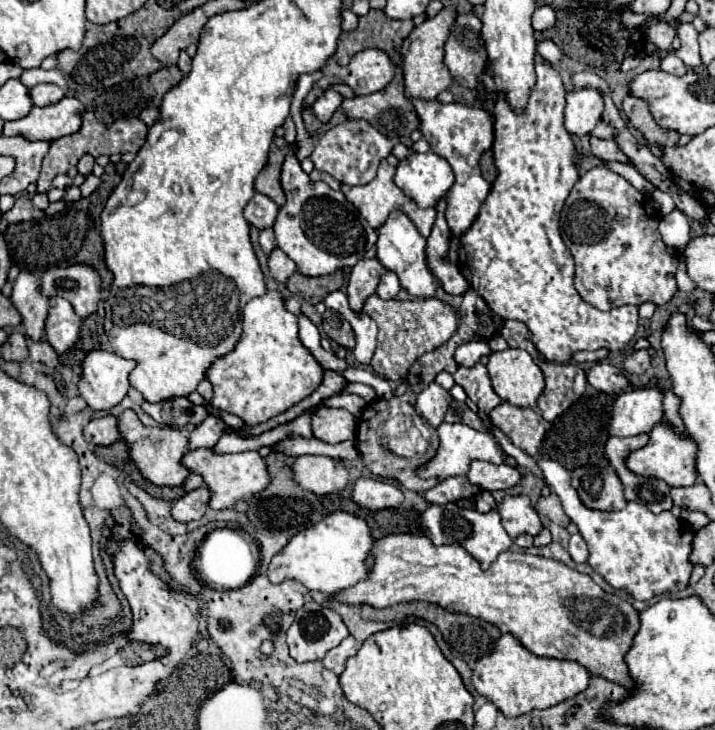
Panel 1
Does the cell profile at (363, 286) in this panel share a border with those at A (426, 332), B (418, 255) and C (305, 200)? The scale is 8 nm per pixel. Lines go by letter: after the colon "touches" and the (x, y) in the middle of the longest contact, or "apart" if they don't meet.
A: touches (365, 300)
B: touches (380, 262)
C: touches (357, 262)

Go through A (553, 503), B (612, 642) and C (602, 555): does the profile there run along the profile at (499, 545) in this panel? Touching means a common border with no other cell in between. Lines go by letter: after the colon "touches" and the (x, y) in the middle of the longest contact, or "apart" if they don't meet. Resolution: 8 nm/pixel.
A: apart
B: touches (467, 551)
C: apart

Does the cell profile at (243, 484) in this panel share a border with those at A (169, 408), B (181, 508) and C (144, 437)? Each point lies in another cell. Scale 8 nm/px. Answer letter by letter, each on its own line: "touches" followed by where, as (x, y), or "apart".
A: apart
B: touches (210, 494)
C: touches (183, 464)

